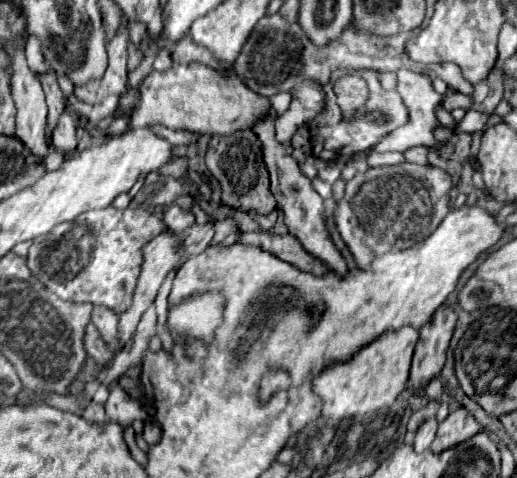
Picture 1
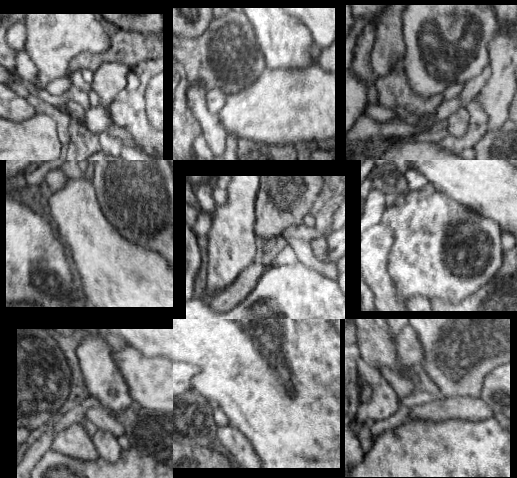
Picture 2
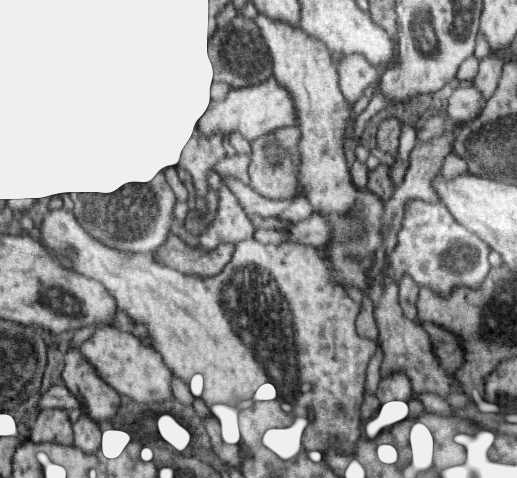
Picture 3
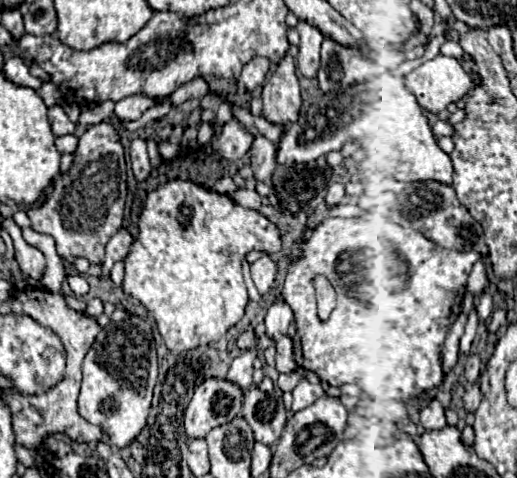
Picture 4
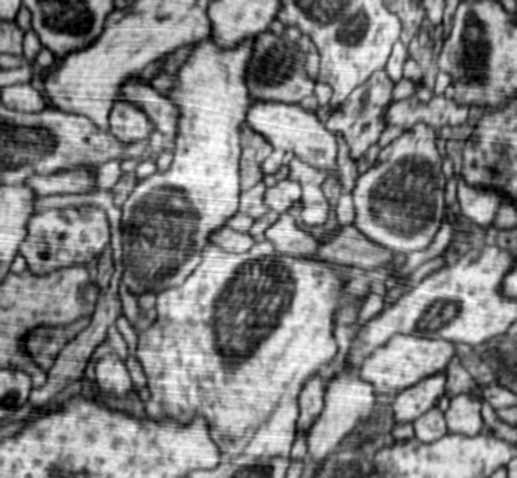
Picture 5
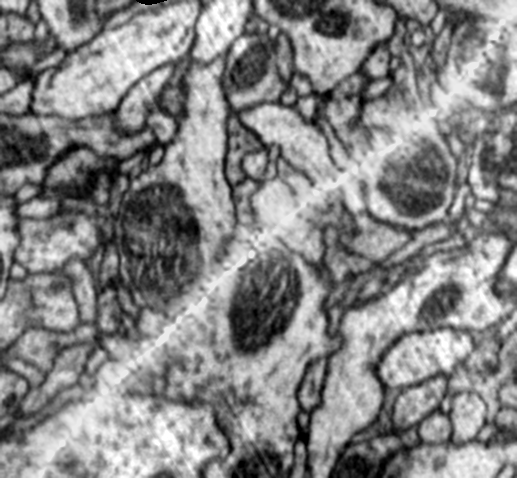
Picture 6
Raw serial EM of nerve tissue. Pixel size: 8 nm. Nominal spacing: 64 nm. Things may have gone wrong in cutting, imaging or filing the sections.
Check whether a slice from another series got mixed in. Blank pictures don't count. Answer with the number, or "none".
4

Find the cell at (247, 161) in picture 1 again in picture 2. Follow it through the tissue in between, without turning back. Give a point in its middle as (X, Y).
(290, 183)

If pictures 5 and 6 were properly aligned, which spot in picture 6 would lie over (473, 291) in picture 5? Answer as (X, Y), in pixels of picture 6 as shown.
(481, 272)

